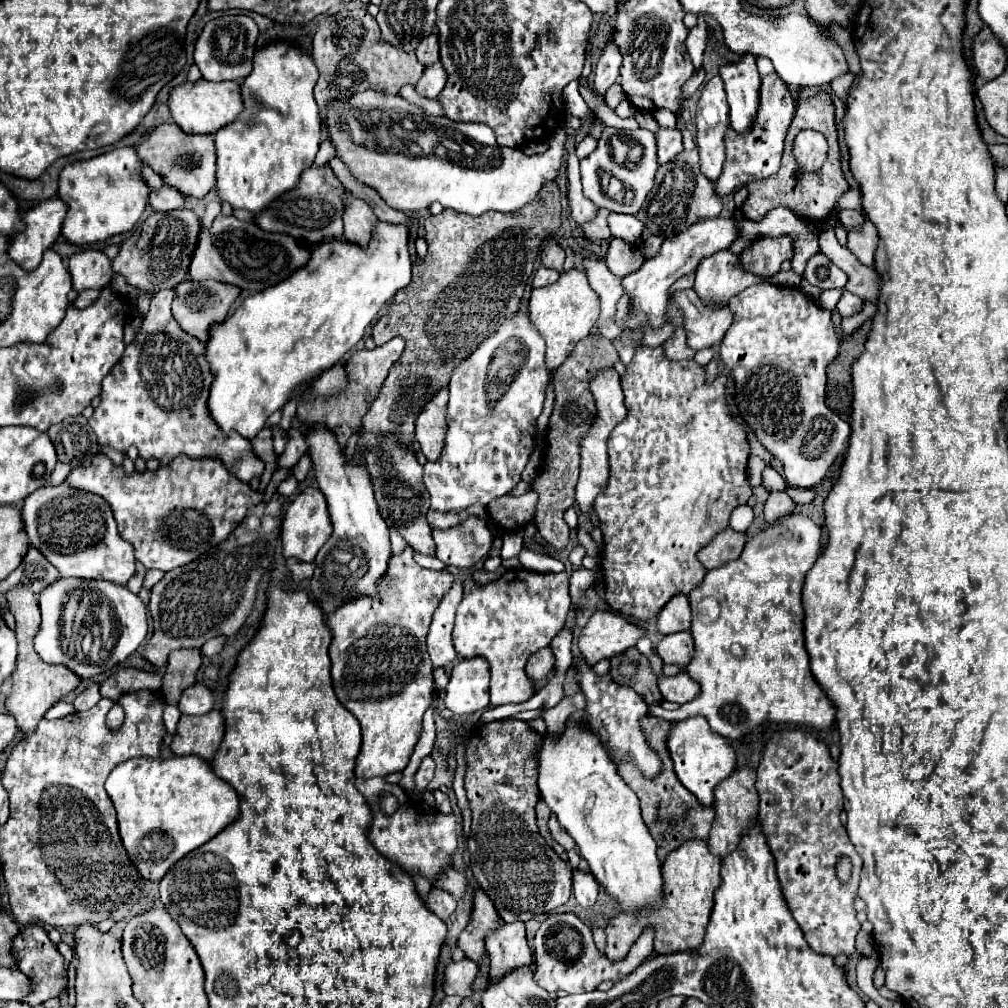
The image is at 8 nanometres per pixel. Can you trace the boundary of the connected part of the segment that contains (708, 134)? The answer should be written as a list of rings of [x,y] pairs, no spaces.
[[[720,76],[708,80],[702,90],[696,114],[696,146],[700,152],[700,168],[708,180],[716,180],[724,164],[724,136],[728,132],[728,102]]]

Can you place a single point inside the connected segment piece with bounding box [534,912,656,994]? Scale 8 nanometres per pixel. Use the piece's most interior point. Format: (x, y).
(570, 962)

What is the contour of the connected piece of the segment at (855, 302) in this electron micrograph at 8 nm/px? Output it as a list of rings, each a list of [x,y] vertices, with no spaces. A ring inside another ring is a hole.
[[[844,290],[844,294],[842,294],[842,298],[840,298],[840,302],[838,302],[836,308],[842,314],[842,318],[850,318],[856,312],[860,312],[862,306],[864,306],[864,300],[862,298],[858,298],[856,294],[850,294],[848,290]]]

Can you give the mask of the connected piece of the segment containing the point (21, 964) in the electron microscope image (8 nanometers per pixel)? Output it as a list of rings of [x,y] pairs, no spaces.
[[[30,926],[30,928],[22,930],[16,936],[12,950],[14,950],[16,958],[18,958],[18,968],[34,980],[34,990],[30,992],[30,998],[26,998],[24,1002],[28,1002],[30,1006],[36,1006],[36,1004],[46,1002],[48,998],[60,996],[60,992],[64,990],[64,986],[68,982],[66,962],[64,962],[62,954],[56,950],[56,946],[50,942],[48,934],[40,926]]]

